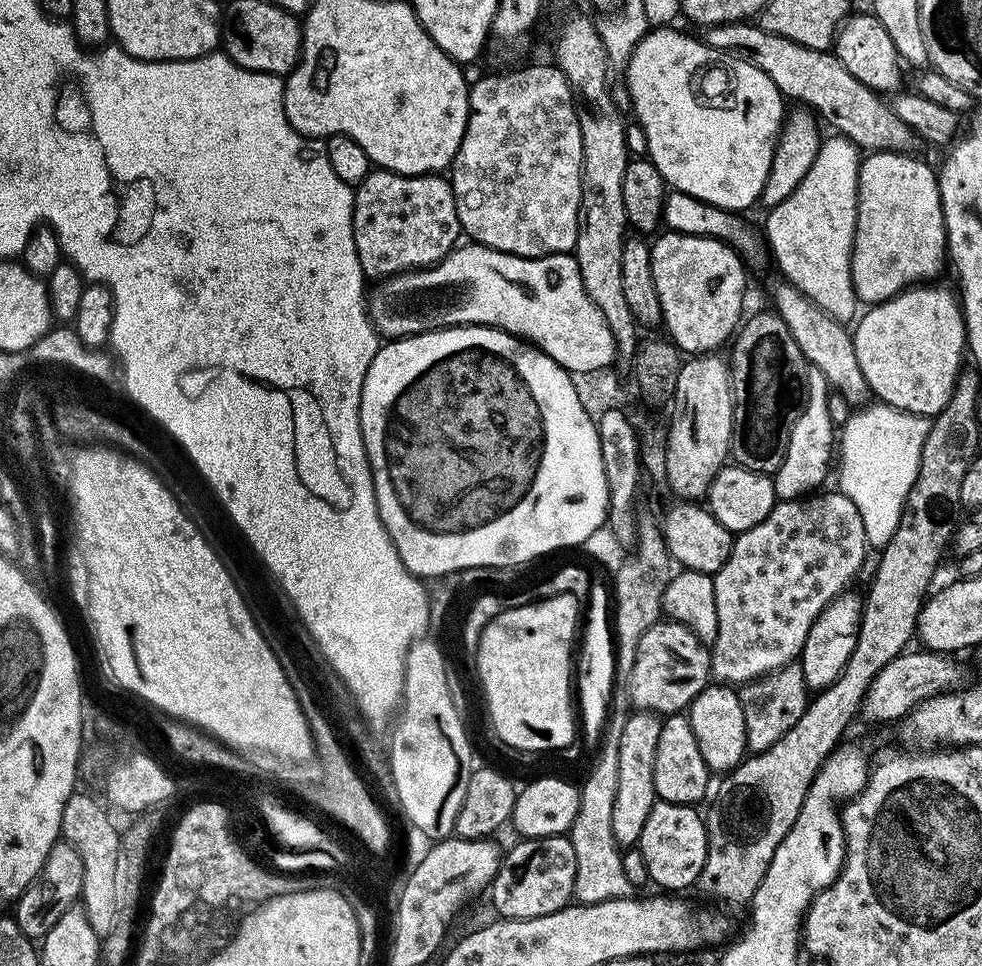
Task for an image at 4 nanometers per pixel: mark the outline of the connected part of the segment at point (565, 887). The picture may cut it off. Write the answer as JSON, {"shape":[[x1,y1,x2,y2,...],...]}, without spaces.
{"shape":[[567,835,543,836,519,842,503,853,500,869,490,885,495,915,505,920,529,920,554,914,573,903,576,863,571,839]]}

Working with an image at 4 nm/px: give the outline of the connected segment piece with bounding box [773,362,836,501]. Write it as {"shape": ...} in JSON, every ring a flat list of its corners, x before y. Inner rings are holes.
{"shape":[[814,363,806,366,807,404,799,415,798,421,790,432,790,443,787,446,787,457,782,466,774,473,775,494,779,501,796,500,819,489,830,468,830,460,834,458,836,448,836,427,831,422,828,412,830,389,828,380,822,370]]}

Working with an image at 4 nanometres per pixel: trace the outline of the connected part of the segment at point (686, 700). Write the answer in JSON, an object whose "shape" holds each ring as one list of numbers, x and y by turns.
{"shape":[[661,618,642,634,642,642,638,642,634,674,630,674,631,707,657,714,683,713,698,693,710,684,711,676,709,645,701,642,685,624]]}

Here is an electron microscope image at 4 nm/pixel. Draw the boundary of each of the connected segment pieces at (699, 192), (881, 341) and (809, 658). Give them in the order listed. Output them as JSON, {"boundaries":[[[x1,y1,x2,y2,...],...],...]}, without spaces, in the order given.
{"boundaries":[[[675,27,652,28,638,42,626,69,631,111,636,111,638,125,645,132,647,155,664,176,665,185,685,192,704,203,744,210,759,201,776,139,786,115,785,97,758,66,736,60,730,54,714,50,703,39,675,32]],[[925,282,905,288,894,298,873,304,865,312,868,313,855,321,852,341,854,354,858,354,858,366,862,366,862,374,866,374,869,393,877,401,915,416,938,415,946,402,950,402,950,394,962,371,960,363,966,360,964,313,957,293,943,288,940,282]],[[845,590,840,593,840,595,836,596,831,600,831,602,826,606,826,610,822,610,822,614,818,617,818,619,814,622,814,626,810,628,810,634,806,634,806,646,802,646,802,650,800,651,800,655,798,657,798,663,800,665,800,669,802,670,802,674,806,678,806,686,813,692,818,693,823,691,824,688,828,688,834,681,838,678,838,674,842,674,842,670,846,666,846,662,850,662,850,654,854,654,854,642,858,642,858,630,860,629,860,623,862,622,862,610,864,609,864,601,858,595,855,596,855,591]]]}

